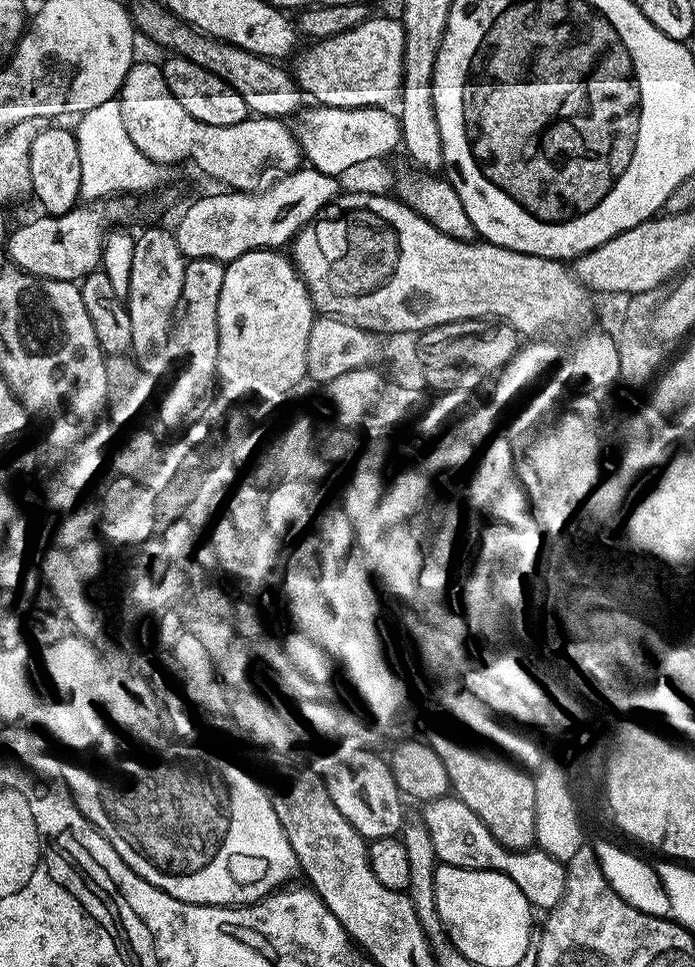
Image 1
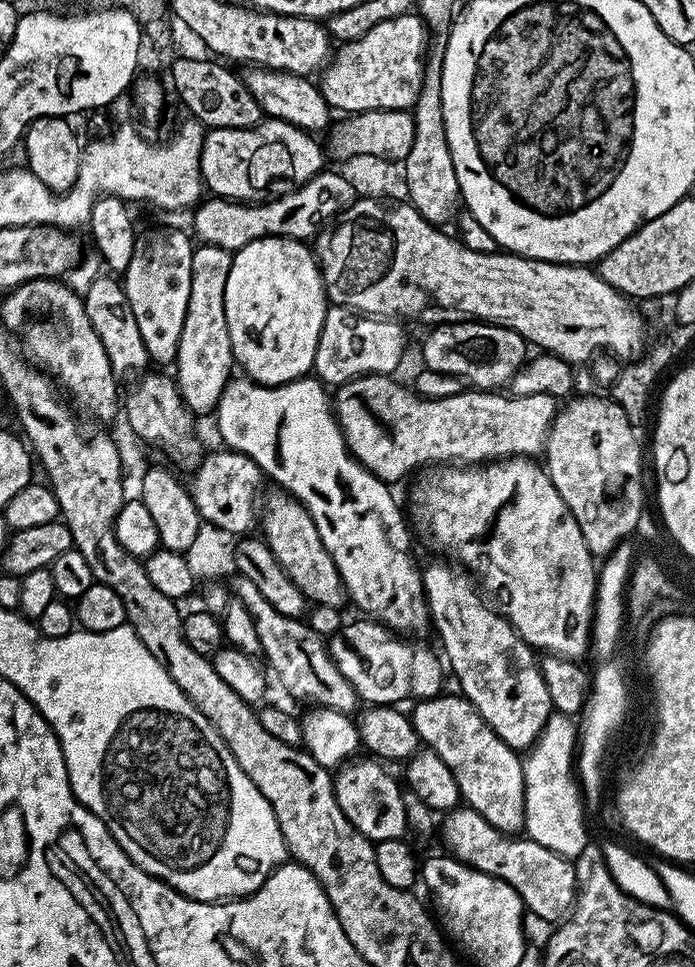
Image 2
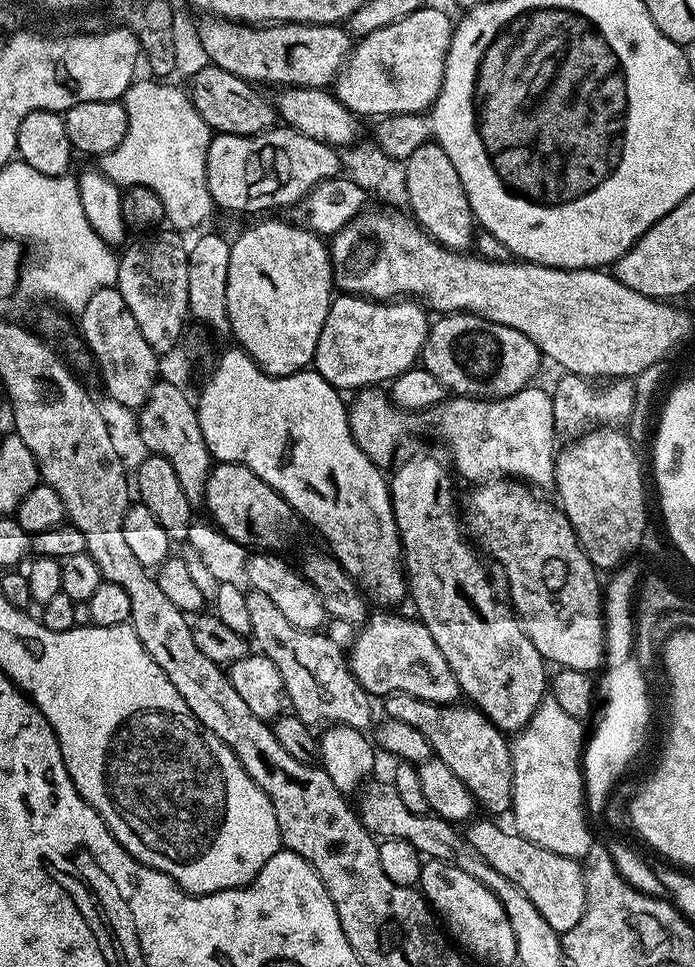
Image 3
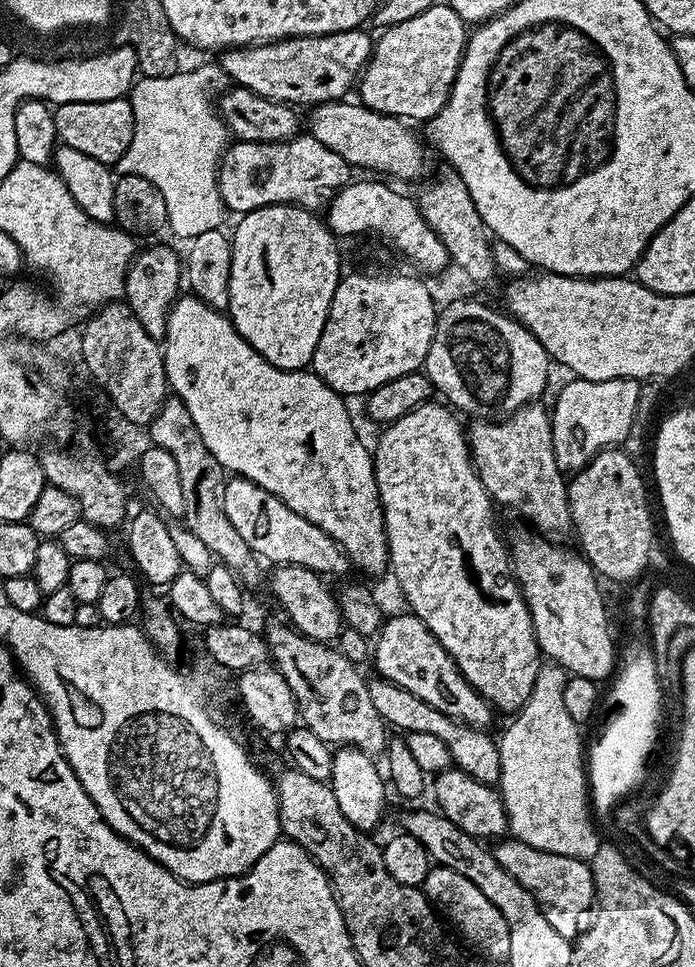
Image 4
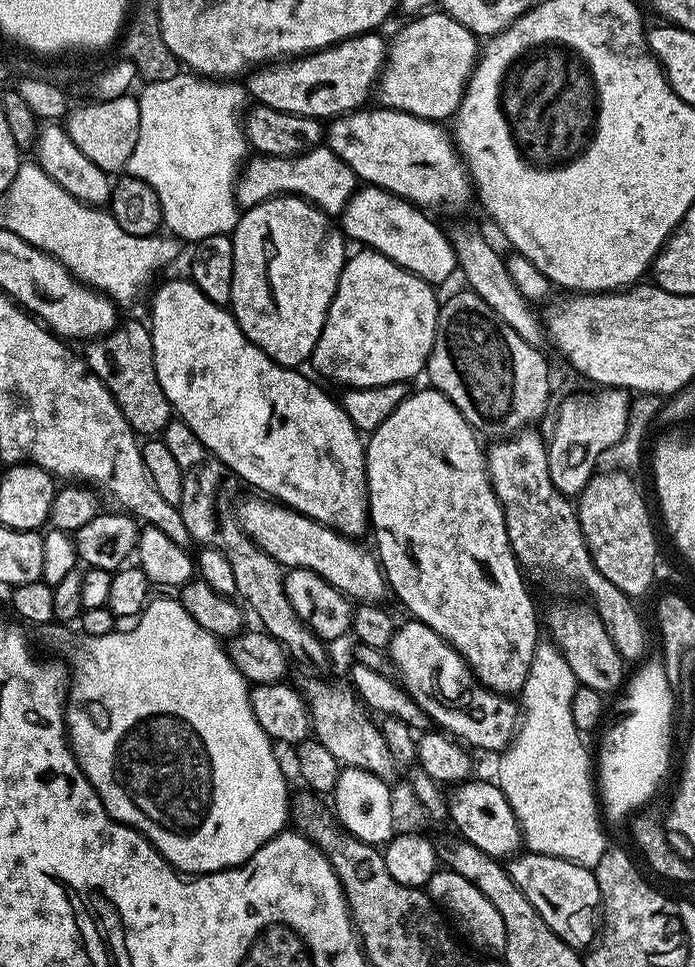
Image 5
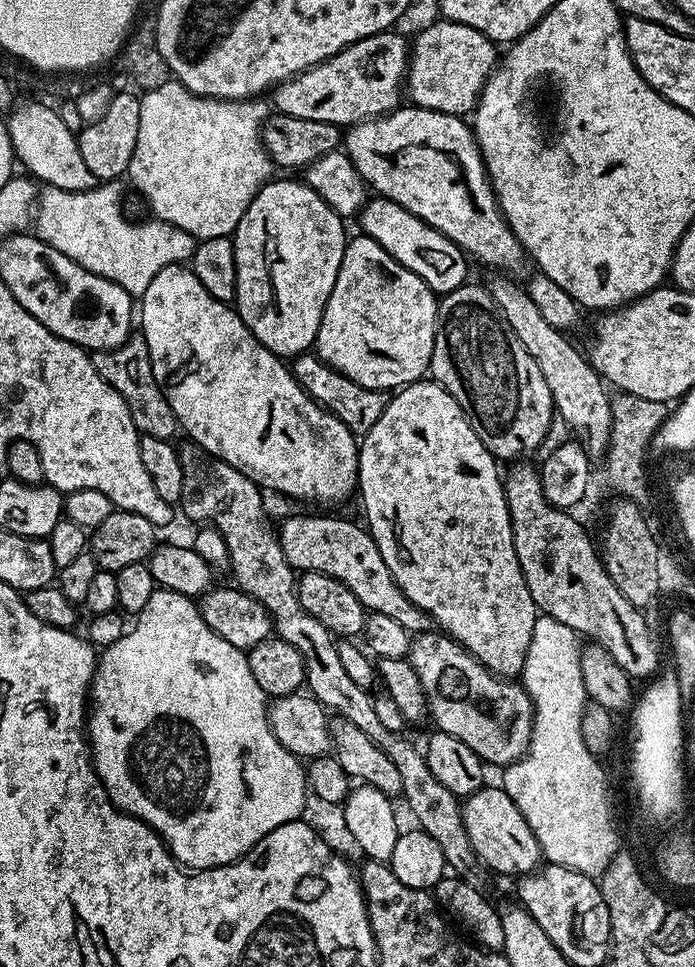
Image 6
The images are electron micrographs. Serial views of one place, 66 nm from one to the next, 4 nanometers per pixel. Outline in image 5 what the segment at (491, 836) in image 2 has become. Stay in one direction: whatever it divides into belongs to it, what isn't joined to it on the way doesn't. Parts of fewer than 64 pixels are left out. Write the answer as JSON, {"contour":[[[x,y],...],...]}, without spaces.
{"contour":[[[529,850],[511,857],[506,867],[514,886],[518,886],[518,890],[530,898],[530,906],[542,914],[546,926],[550,926],[550,930],[554,930],[562,942],[574,949],[584,950],[597,939],[598,913],[602,905],[596,873],[591,867],[576,864],[574,860]]]}

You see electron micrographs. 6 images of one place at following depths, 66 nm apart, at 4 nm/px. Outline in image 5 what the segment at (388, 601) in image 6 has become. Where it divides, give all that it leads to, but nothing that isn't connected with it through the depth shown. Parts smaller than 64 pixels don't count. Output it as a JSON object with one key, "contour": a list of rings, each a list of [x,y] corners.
{"contour":[[[252,494],[249,500],[241,502],[238,519],[240,529],[285,569],[309,568],[352,602],[380,604],[383,596],[389,595],[388,580],[377,553],[371,547],[363,548],[359,539],[344,536],[330,526],[260,494]]]}

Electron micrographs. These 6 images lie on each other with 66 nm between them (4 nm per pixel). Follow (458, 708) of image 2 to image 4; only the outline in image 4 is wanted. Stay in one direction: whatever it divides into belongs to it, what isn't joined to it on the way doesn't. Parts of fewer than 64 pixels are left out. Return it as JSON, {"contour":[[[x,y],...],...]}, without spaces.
{"contour":[[[374,678],[368,683],[370,698],[377,708],[378,714],[384,722],[400,732],[426,732],[437,735],[442,742],[445,742],[450,750],[453,765],[474,777],[476,781],[484,783],[497,783],[500,779],[501,756],[497,741],[486,734],[487,731],[469,726],[456,718],[452,718],[432,708],[426,702],[418,699],[414,694],[394,685],[393,683]]]}

